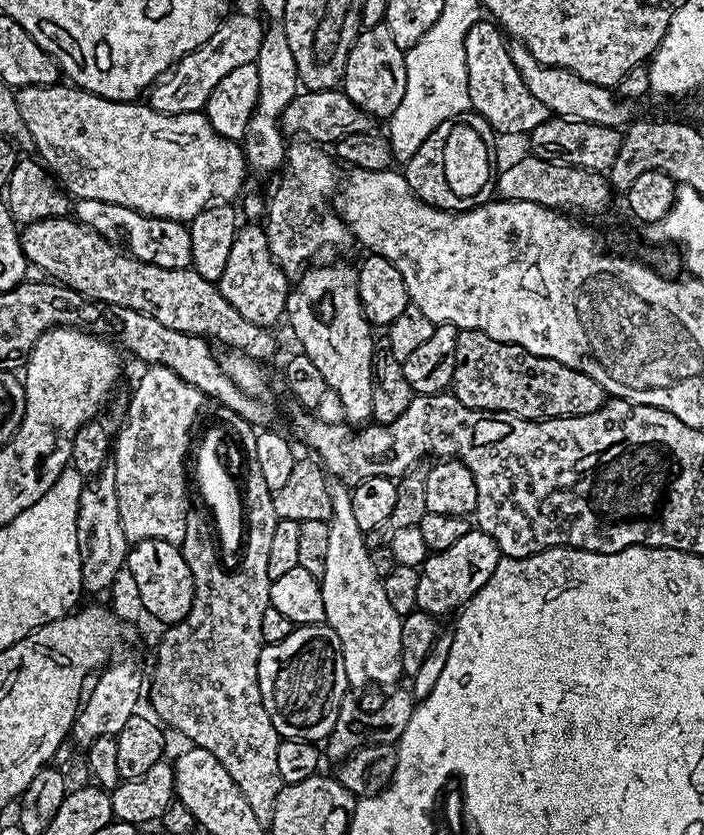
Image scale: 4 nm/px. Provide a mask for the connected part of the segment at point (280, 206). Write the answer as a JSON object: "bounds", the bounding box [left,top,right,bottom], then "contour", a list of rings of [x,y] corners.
{"bounds":[266,138,350,274],"contour":[[[296,138],[291,141],[287,145],[287,159],[286,159],[286,171],[288,170],[288,177],[285,178],[284,181],[281,182],[280,185],[276,188],[276,193],[267,201],[266,204],[266,221],[268,220],[268,224],[266,223],[266,231],[268,233],[268,241],[270,242],[270,250],[272,251],[272,256],[277,262],[280,264],[280,269],[289,274],[296,274],[301,271],[305,267],[306,262],[304,260],[308,260],[312,255],[315,254],[316,251],[319,250],[323,244],[333,244],[334,247],[340,248],[344,243],[349,243],[350,233],[347,226],[344,225],[344,221],[340,219],[339,215],[334,211],[333,201],[330,199],[335,197],[338,191],[338,176],[336,180],[336,167],[338,167],[337,161],[334,159],[333,153],[329,151],[327,147],[321,146],[316,143],[315,140],[305,140],[303,138]]]}

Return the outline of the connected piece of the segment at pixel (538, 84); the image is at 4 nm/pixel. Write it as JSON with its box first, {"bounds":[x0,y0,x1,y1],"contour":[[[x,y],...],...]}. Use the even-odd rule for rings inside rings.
{"bounds":[510,43,629,128],"contour":[[[513,43],[510,51],[514,66],[518,66],[518,74],[522,74],[530,94],[534,94],[534,98],[538,98],[538,102],[542,102],[553,117],[594,122],[611,128],[620,128],[629,123],[629,105],[622,102],[619,95],[614,94],[613,89],[603,88],[594,82],[586,82],[578,78],[578,74],[565,68],[551,68],[538,63],[534,54],[530,54],[530,50],[526,50],[524,44]]]}

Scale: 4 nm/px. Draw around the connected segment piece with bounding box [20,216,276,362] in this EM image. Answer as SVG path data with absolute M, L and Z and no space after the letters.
M62 216L25 224L20 232L20 245L33 269L41 268L48 275L45 277L63 287L73 288L87 300L126 306L130 310L150 314L150 318L162 322L162 326L170 326L170 330L207 337L212 342L218 340L226 344L227 349L246 354L257 362L265 362L276 352L273 329L254 326L254 322L242 318L242 314L222 298L213 281L202 278L202 274L192 267L170 270L142 262L75 218Z

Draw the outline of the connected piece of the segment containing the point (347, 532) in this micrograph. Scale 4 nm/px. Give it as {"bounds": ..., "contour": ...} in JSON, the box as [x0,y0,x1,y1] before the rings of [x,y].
{"bounds":[319,478,404,690],"contour":[[[335,478],[329,479],[328,493],[330,494],[330,506],[332,507],[332,519],[328,521],[330,542],[326,549],[326,566],[324,567],[324,575],[319,577],[320,589],[322,590],[322,602],[326,606],[324,619],[338,634],[338,642],[342,646],[342,658],[346,662],[346,678],[353,689],[361,690],[360,688],[366,687],[367,684],[388,684],[384,686],[395,685],[397,681],[399,681],[396,679],[401,679],[404,670],[404,667],[402,666],[402,626],[400,625],[402,617],[396,613],[394,606],[390,606],[390,601],[386,599],[384,581],[377,571],[374,570],[373,563],[371,561],[370,545],[366,539],[366,534],[360,529],[358,522],[354,519],[354,506],[352,505],[352,493],[349,485],[345,484],[343,480]]]}

